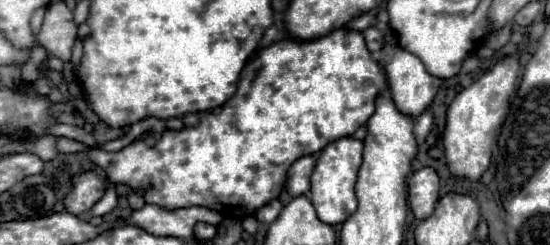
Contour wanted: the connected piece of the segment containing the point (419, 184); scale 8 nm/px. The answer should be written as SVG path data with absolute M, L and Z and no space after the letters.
M430 167L416 171L408 179L408 197L410 197L410 209L414 217L420 221L428 219L440 197L440 183L436 171Z

